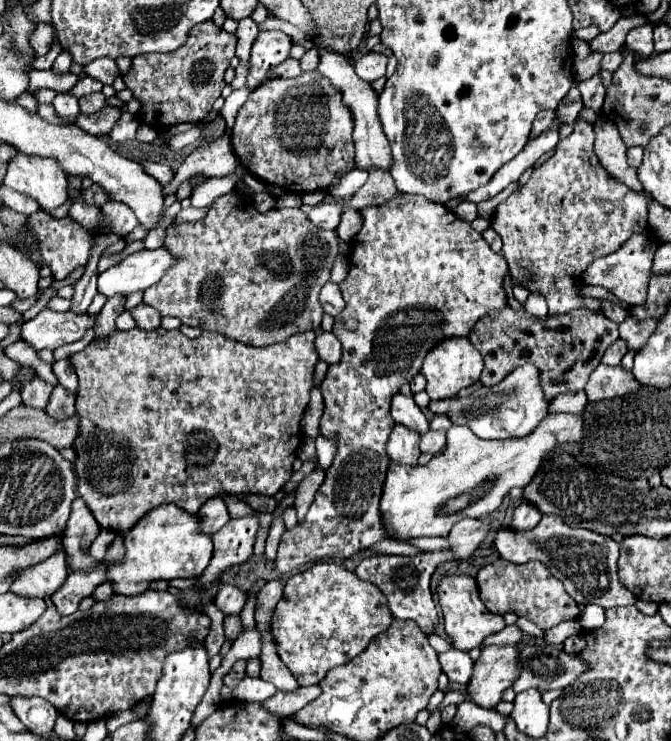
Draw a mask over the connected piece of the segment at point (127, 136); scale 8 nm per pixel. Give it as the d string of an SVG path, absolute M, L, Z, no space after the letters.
M122 113L122 117L118 119L118 123L112 127L112 131L108 133L108 137L116 143L124 143L124 141L130 141L134 139L136 131L138 131L138 115L132 115L132 113Z

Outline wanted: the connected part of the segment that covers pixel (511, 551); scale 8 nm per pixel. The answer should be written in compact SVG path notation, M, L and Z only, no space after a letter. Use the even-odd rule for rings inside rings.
M542 517L532 533L510 533L510 529L496 531L496 549L502 559L512 563L540 561L554 577L558 577L568 595L578 601L578 605L600 605L604 609L634 605L636 597L618 579L618 543L612 537L598 535L586 529L572 529L558 517Z

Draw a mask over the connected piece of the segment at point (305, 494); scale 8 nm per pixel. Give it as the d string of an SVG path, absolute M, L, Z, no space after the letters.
M314 469L296 489L296 501L294 501L294 507L296 507L296 517L298 517L298 523L304 521L306 517L306 511L310 507L310 503L314 501L314 495L318 491L318 487L324 483L324 471L320 469Z

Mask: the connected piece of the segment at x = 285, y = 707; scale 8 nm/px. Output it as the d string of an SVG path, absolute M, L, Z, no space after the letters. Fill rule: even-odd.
M300 687L300 689L294 689L292 693L282 693L282 691L276 691L270 699L266 699L262 705L268 707L266 711L272 711L272 713L282 713L282 717L292 717L294 711L302 709L306 703L310 703L314 697L318 697L320 689L318 687Z

